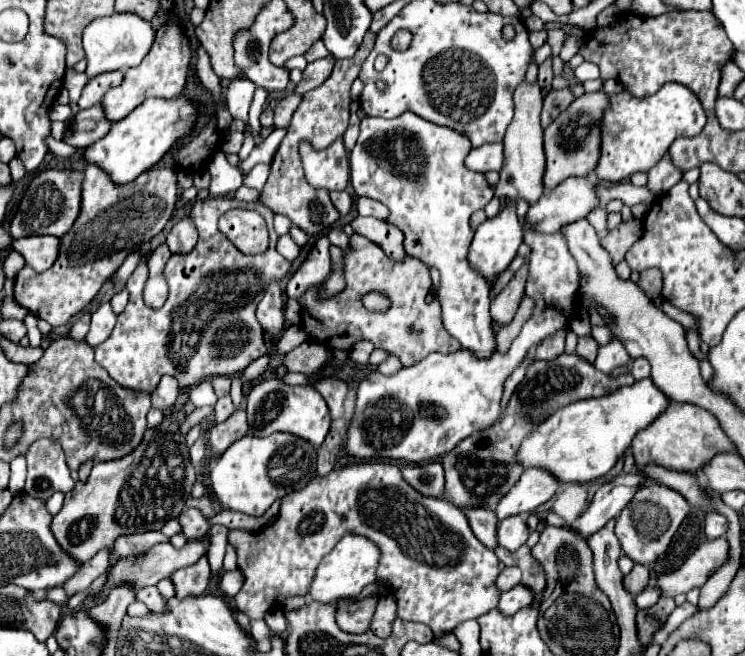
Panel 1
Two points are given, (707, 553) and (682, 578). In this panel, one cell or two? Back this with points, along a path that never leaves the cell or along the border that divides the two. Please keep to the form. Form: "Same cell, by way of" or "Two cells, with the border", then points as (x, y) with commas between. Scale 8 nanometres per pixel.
Same cell, by way of (695, 562)

